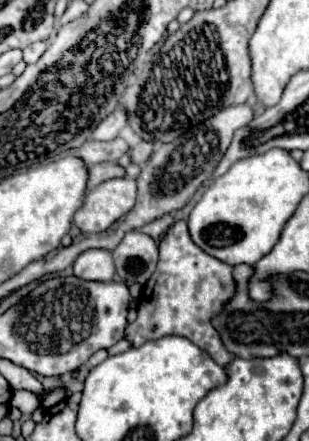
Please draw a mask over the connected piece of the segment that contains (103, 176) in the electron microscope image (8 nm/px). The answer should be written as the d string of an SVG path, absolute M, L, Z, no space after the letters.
M118 163L92 165L90 167L90 177L88 177L88 189L94 189L102 181L108 181L108 179L114 179L114 177L126 177L124 167L120 167Z

